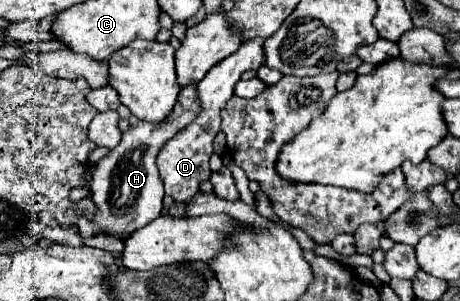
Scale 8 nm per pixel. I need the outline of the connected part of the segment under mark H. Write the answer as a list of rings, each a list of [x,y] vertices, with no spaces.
[[[197,83],[185,85],[181,89],[181,95],[177,97],[177,103],[167,123],[159,127],[147,127],[147,123],[137,123],[135,127],[125,131],[121,143],[95,165],[91,195],[97,205],[97,215],[93,217],[93,221],[103,227],[103,233],[107,235],[131,233],[135,229],[145,227],[147,223],[151,223],[161,215],[163,209],[161,201],[165,193],[161,177],[157,173],[157,163],[155,163],[157,153],[161,151],[161,145],[165,145],[165,141],[169,141],[193,119],[197,119],[199,113],[201,113],[201,101],[197,101]]]

